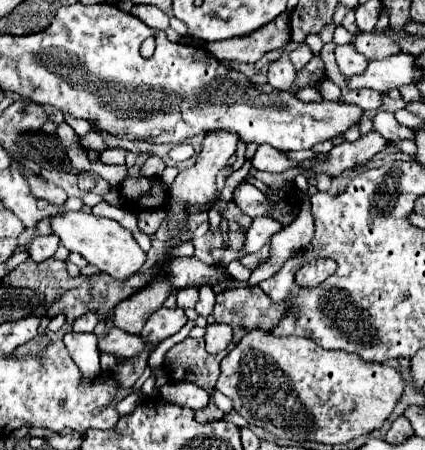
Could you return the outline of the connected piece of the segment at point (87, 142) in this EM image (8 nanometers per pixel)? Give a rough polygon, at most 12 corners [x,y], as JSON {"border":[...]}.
{"border":[[89,132],[79,140],[83,148],[105,150],[105,142],[99,134]]}

